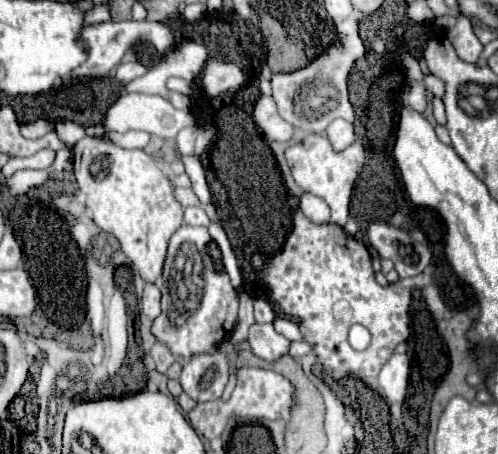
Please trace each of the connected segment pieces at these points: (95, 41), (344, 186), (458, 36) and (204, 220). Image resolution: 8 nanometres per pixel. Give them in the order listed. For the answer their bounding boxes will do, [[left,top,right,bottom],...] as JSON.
[[72,20,174,76],[282,134,364,237],[450,14,482,58],[184,208,210,226]]

